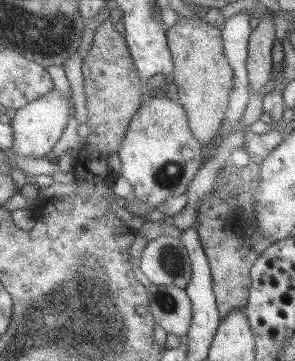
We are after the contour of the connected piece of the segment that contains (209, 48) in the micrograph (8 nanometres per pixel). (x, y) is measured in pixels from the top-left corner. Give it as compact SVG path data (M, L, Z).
M203 18L181 19L177 26L167 29L168 44L174 57L174 84L178 87L178 99L190 114L190 125L195 138L206 147L217 137L230 100L234 74L225 56L220 27L208 24Z

